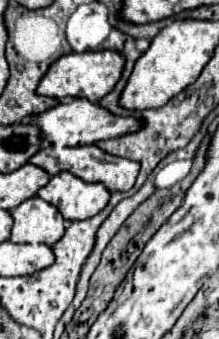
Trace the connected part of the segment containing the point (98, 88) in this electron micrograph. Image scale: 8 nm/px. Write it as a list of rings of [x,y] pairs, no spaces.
[[[116,51],[68,53],[48,67],[46,75],[42,77],[40,85],[36,87],[36,93],[58,99],[58,101],[62,101],[64,97],[82,97],[92,103],[98,103],[118,83],[120,75],[122,75],[122,67],[124,67],[124,57]]]

